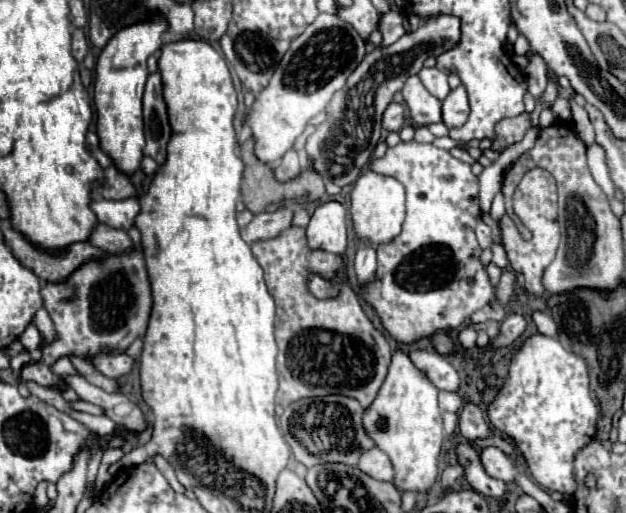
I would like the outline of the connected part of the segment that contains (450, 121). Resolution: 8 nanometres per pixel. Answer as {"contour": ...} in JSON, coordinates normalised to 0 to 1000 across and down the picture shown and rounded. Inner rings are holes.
{"contour":[[[740,166],[724,173],[711,193],[708,193],[708,240],[720,248],[736,248],[749,228],[749,197],[746,197],[746,177]]]}

